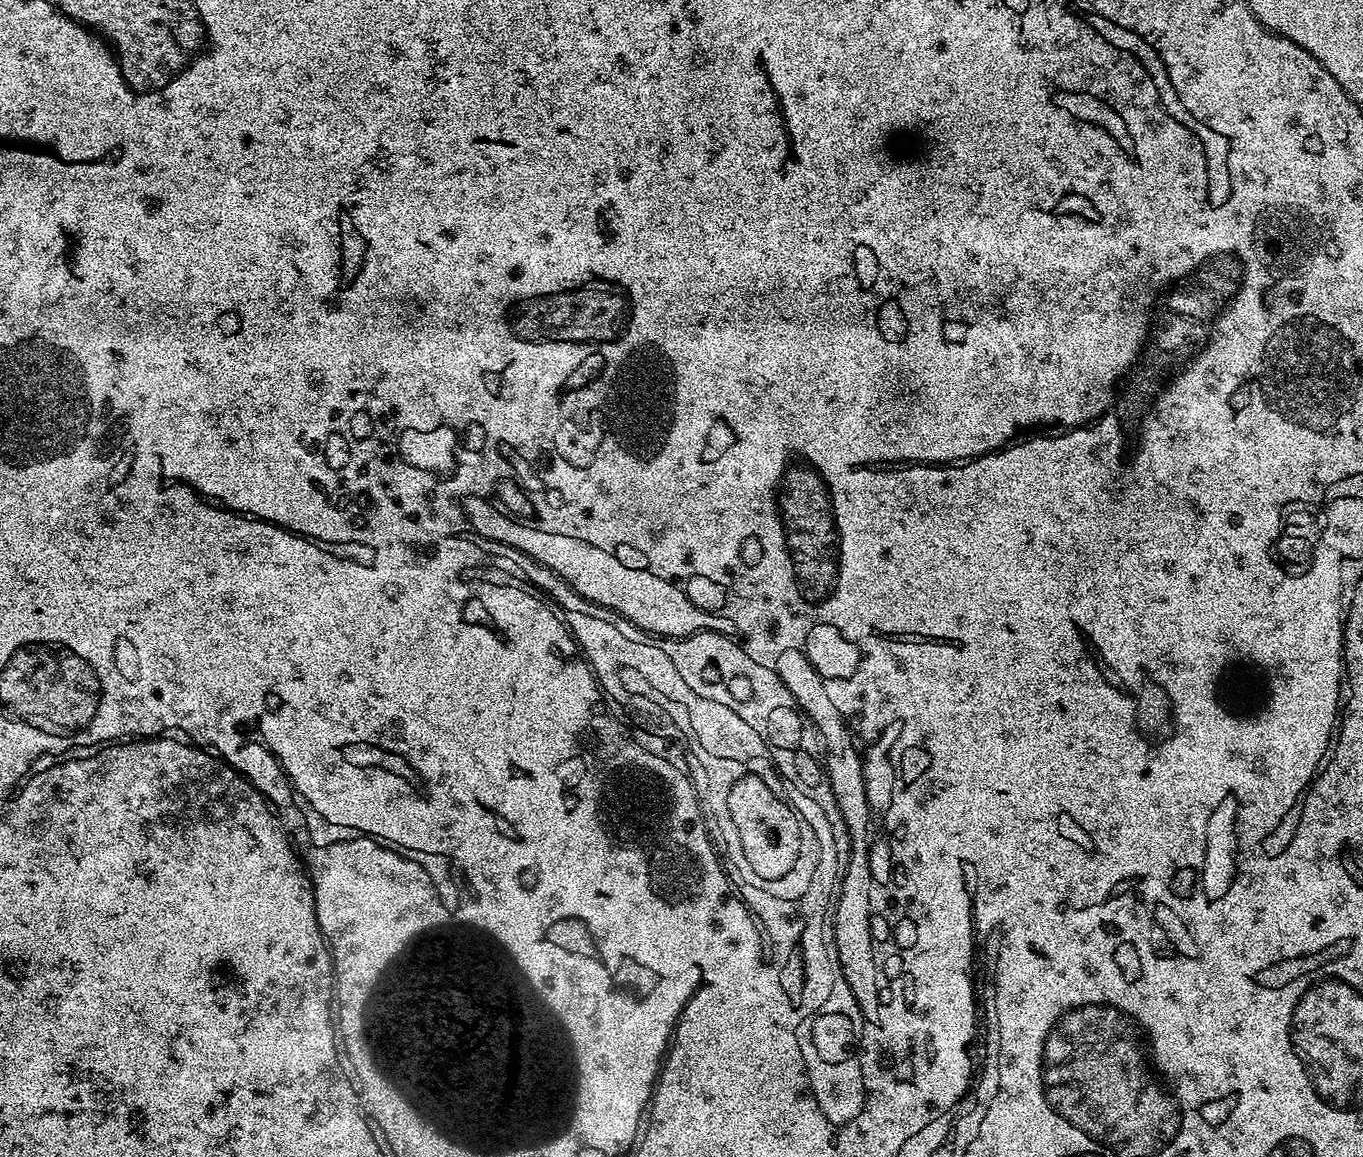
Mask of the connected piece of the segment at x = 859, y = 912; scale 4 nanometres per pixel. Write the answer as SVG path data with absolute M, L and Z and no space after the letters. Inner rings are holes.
M870 834L850 836L852 864L845 863L842 868L842 894L837 895L834 905L834 927L836 930L836 949L838 958L844 965L846 982L852 985L854 998L860 1001L860 1015L876 1018L880 1015L880 987L876 973L876 946L872 943L872 875L868 845Z

